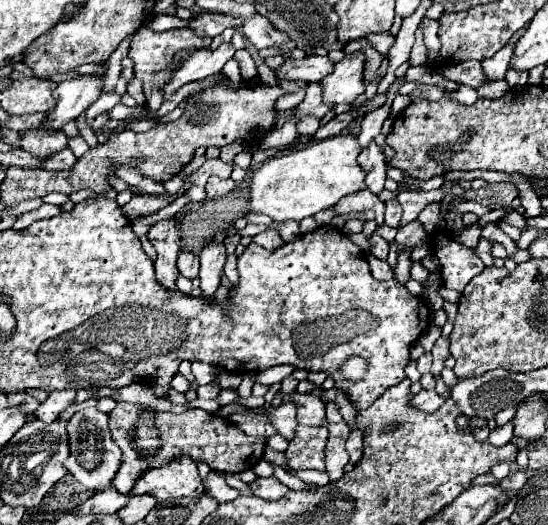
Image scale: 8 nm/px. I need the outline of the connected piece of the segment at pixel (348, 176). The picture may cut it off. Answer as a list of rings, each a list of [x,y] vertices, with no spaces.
[[[337,135],[265,161],[261,169],[253,173],[251,213],[263,213],[277,221],[301,221],[303,217],[333,207],[341,197],[365,189],[367,173],[357,163],[359,153],[361,145],[353,135]]]

